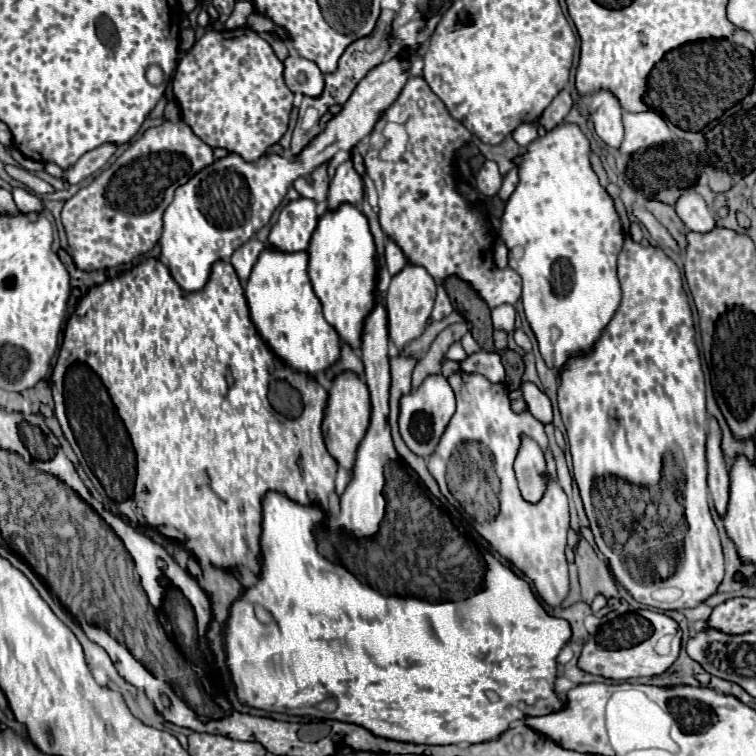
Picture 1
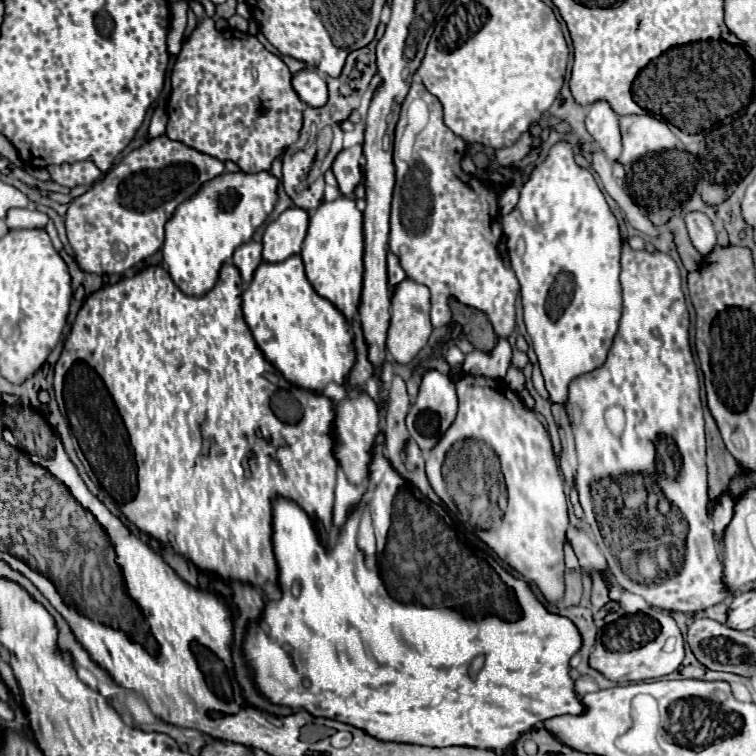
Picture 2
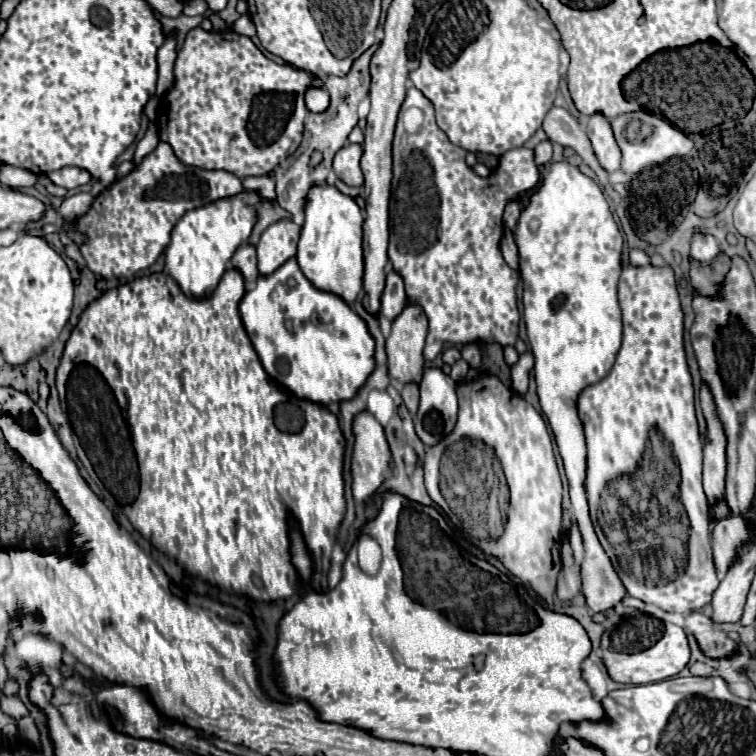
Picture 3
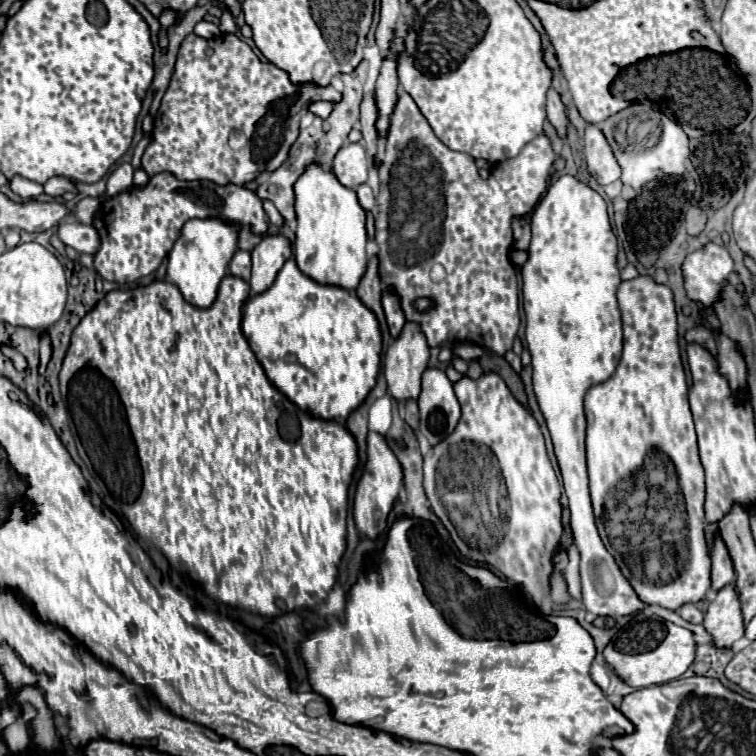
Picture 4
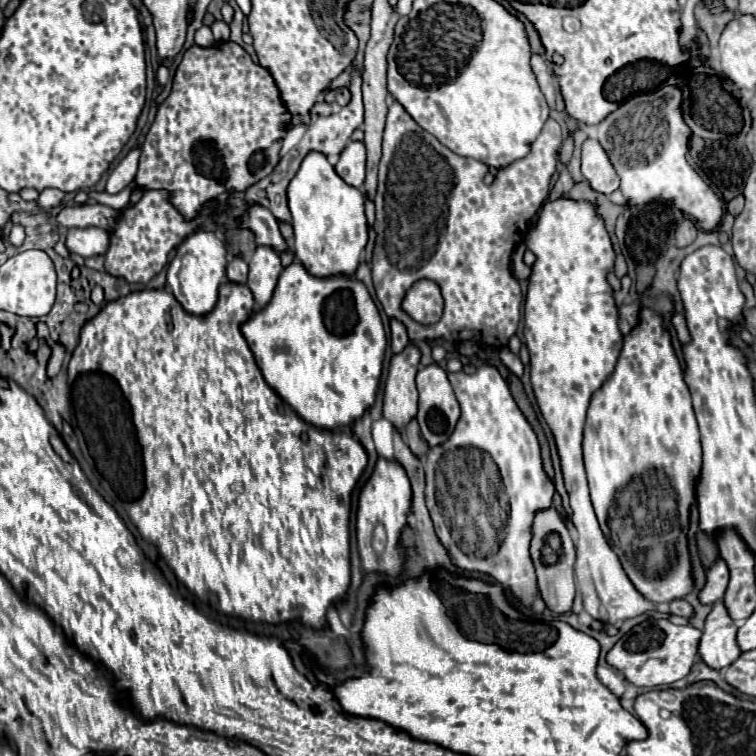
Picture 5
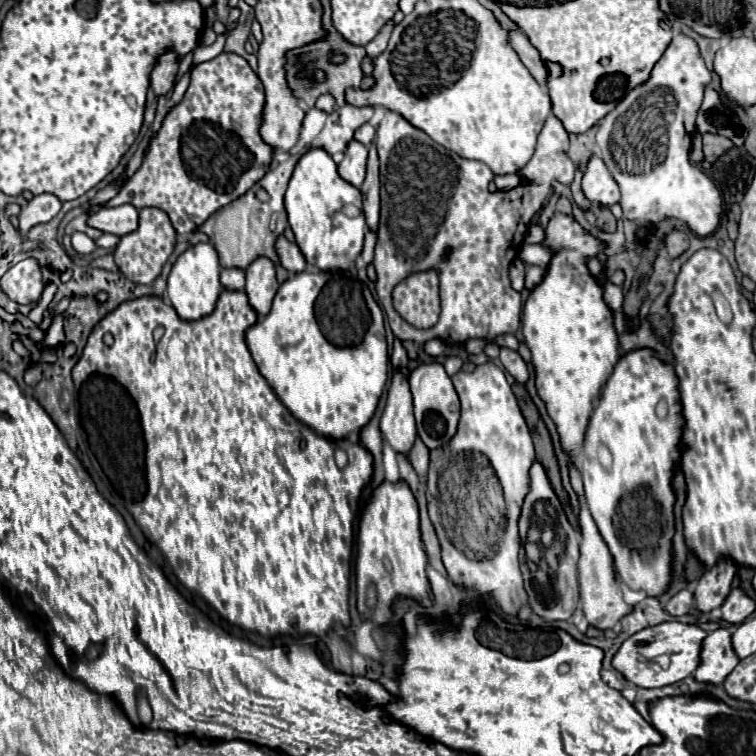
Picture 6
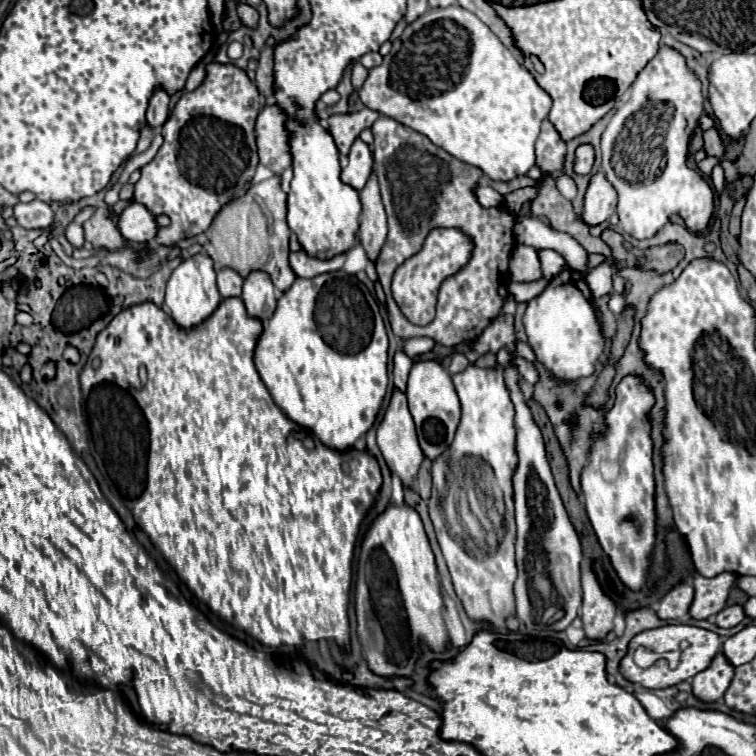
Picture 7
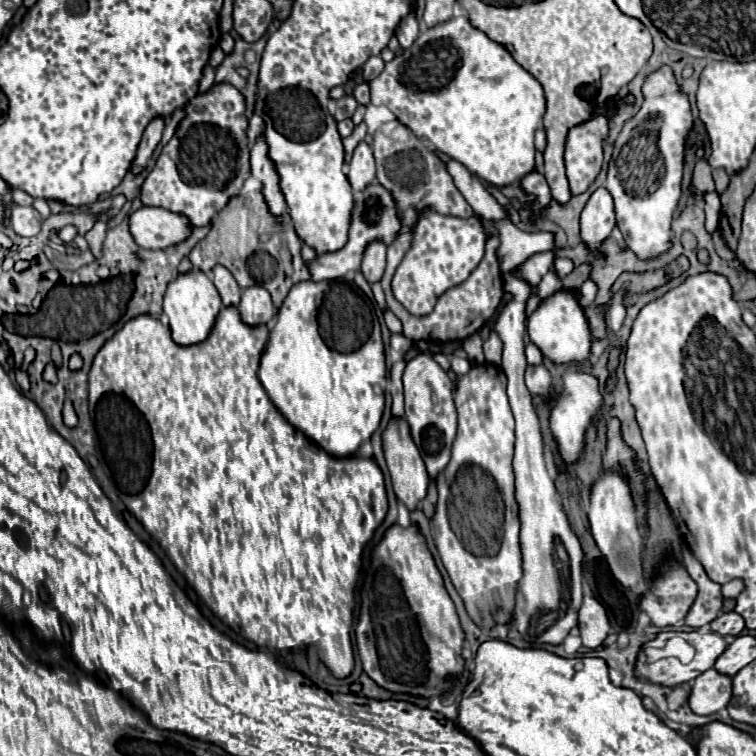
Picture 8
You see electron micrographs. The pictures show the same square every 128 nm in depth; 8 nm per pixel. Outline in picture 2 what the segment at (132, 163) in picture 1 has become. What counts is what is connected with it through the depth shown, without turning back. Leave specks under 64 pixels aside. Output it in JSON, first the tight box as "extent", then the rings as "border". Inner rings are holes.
{"extent":[66,134,224,274],"border":[[[166,134],[144,142],[138,150],[132,150],[118,166],[114,166],[94,188],[68,204],[66,212],[66,232],[70,232],[70,246],[74,250],[76,262],[82,270],[94,274],[122,274],[134,264],[156,254],[164,244],[164,226],[172,218],[174,210],[194,196],[208,180],[224,174],[224,164],[216,158],[208,158],[188,146],[170,140]]]}

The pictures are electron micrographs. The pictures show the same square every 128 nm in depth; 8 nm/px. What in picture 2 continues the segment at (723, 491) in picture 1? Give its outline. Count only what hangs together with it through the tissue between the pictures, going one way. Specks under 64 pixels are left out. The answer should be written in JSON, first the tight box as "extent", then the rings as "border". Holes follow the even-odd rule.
{"extent":[712,494,734,542],"border":[[[722,494],[716,508],[714,508],[714,514],[712,514],[714,536],[716,536],[718,542],[724,540],[724,530],[730,524],[732,518],[734,518],[734,500],[728,494]]]}

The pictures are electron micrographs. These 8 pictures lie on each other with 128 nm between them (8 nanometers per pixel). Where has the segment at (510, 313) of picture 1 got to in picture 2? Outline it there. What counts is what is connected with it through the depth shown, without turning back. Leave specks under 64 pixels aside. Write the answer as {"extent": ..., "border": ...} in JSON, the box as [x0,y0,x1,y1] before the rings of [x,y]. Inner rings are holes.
{"extent":[462,340,512,378],"border":[[[500,340],[492,352],[476,352],[466,354],[462,368],[472,376],[488,376],[488,378],[504,378],[512,360],[512,348],[508,340]]]}

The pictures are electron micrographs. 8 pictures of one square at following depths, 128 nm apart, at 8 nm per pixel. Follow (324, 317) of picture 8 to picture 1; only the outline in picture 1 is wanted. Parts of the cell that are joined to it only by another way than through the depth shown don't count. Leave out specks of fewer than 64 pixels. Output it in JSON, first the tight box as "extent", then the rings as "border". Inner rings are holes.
{"extent":[244,248,340,376],"border":[[[266,248],[252,268],[244,294],[250,308],[250,318],[272,352],[290,368],[308,376],[318,376],[340,360],[340,336],[322,314],[322,304],[314,294],[306,266],[306,252],[284,254]]]}

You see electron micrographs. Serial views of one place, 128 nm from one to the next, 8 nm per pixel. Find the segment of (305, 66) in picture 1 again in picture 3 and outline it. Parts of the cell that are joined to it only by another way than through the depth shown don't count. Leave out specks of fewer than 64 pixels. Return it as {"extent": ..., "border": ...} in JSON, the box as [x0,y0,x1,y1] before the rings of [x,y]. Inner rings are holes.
{"extent":[306,88,330,112],"border":[[[312,88],[306,94],[306,106],[310,112],[324,112],[330,106],[330,96],[324,88]]]}

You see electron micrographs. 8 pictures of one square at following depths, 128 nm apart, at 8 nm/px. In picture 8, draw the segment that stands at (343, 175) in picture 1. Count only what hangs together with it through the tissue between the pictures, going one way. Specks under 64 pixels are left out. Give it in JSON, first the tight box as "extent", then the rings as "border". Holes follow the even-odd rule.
{"extent":[348,142,376,190],"border":[[[360,142],[360,146],[354,150],[352,162],[350,162],[350,172],[348,180],[354,190],[362,190],[366,184],[370,184],[376,176],[376,166],[374,166],[374,156],[372,148],[366,142]]]}

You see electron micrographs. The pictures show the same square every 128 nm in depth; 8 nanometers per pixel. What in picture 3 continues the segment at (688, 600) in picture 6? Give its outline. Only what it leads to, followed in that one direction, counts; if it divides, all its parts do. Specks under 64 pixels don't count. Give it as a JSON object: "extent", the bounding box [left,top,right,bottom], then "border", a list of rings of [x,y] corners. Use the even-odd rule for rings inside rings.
{"extent":[686,612,736,658],"border":[[[688,612],[686,614],[686,628],[690,632],[694,632],[700,648],[710,658],[728,656],[736,650],[736,642],[730,640],[724,632],[720,632],[712,624],[712,620],[708,616],[704,616],[702,612]]]}

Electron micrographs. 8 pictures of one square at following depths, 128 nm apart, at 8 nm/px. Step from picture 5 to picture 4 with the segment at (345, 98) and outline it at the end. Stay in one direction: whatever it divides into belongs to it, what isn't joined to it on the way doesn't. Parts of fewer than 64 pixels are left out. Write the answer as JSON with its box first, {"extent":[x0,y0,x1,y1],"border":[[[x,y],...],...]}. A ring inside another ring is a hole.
{"extent":[142,34,342,186],"border":[[[190,34],[180,46],[170,86],[156,112],[152,140],[142,154],[142,170],[148,176],[170,172],[176,180],[184,182],[210,180],[218,186],[244,186],[256,180],[262,172],[272,172],[282,166],[292,142],[298,138],[298,124],[304,110],[316,100],[330,100],[336,104],[342,100],[342,94],[332,86],[292,86],[284,70],[270,62],[260,62],[252,48],[234,34],[222,34],[212,40]],[[232,130],[238,130],[248,138],[248,144],[242,150],[232,150],[228,146],[228,132]]]}

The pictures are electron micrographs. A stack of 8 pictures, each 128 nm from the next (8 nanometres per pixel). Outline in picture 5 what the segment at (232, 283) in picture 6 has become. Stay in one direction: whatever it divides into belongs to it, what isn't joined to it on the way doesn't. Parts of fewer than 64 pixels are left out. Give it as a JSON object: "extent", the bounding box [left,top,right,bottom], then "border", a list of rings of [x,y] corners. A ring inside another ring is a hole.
{"extent":[226,256,248,284],"border":[[[236,256],[230,260],[230,264],[226,266],[226,276],[230,282],[236,284],[246,284],[246,276],[248,276],[248,264],[244,258]]]}

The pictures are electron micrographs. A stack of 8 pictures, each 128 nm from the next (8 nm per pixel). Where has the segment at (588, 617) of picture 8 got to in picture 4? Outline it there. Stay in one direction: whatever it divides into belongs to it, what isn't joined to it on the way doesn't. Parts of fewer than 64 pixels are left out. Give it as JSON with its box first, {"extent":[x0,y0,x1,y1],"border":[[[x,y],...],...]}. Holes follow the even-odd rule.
{"extent":[522,176,646,618],"border":[[[562,176],[550,184],[548,192],[532,212],[530,226],[532,226],[532,240],[528,248],[530,256],[528,262],[522,266],[522,307],[526,312],[525,340],[532,354],[532,370],[534,370],[532,382],[536,400],[546,418],[546,426],[550,430],[554,452],[562,472],[564,490],[570,502],[572,512],[570,526],[574,534],[574,544],[580,552],[582,602],[584,608],[594,616],[616,618],[636,614],[644,610],[646,604],[638,598],[628,578],[622,574],[612,554],[604,548],[600,540],[588,492],[588,472],[584,454],[584,432],[586,432],[584,394],[592,386],[606,382],[614,374],[618,366],[618,356],[622,354],[622,318],[616,302],[616,288],[622,280],[620,270],[616,266],[616,252],[618,252],[616,236],[612,234],[610,220],[606,214],[606,202],[602,200],[602,196],[594,192],[590,186],[576,180],[574,176]]]}

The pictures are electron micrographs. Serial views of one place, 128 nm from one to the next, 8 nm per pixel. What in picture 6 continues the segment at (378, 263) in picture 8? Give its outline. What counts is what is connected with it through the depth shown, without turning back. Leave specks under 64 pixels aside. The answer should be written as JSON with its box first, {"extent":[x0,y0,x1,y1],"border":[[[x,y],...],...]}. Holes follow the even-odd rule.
{"extent":[360,144,380,232],"border":[[[374,144],[370,146],[370,156],[368,156],[368,172],[366,180],[360,186],[360,192],[364,196],[364,216],[370,232],[378,232],[380,224],[380,182],[378,182],[378,154]]]}

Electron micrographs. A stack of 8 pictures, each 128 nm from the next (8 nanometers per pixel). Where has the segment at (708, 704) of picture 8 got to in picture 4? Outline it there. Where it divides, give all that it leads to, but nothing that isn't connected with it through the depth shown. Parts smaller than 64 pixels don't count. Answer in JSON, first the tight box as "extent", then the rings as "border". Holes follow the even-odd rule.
{"extent":[704,584,744,648],"border":[[[732,584],[718,590],[714,596],[704,616],[704,628],[712,636],[712,644],[716,648],[730,648],[738,638],[744,636],[740,602]]]}

